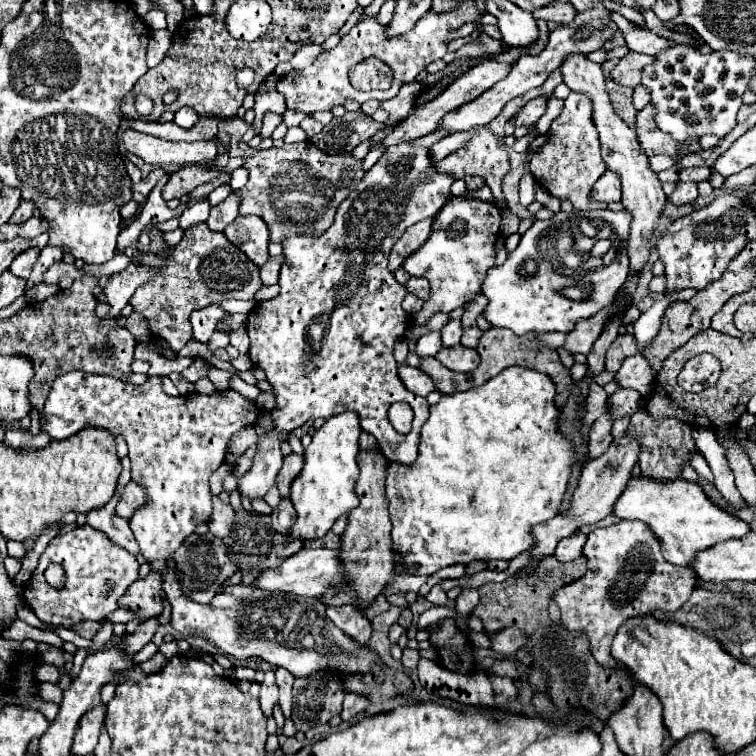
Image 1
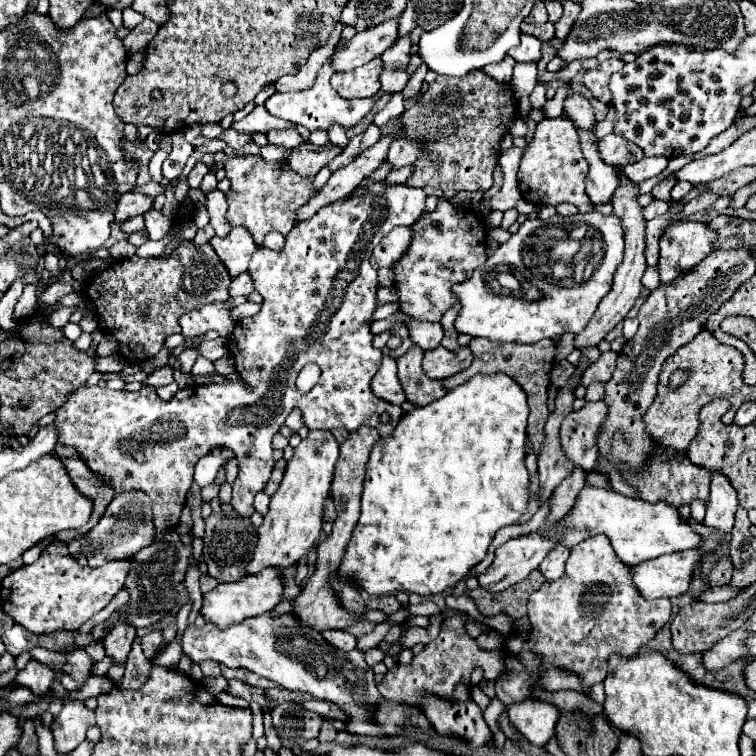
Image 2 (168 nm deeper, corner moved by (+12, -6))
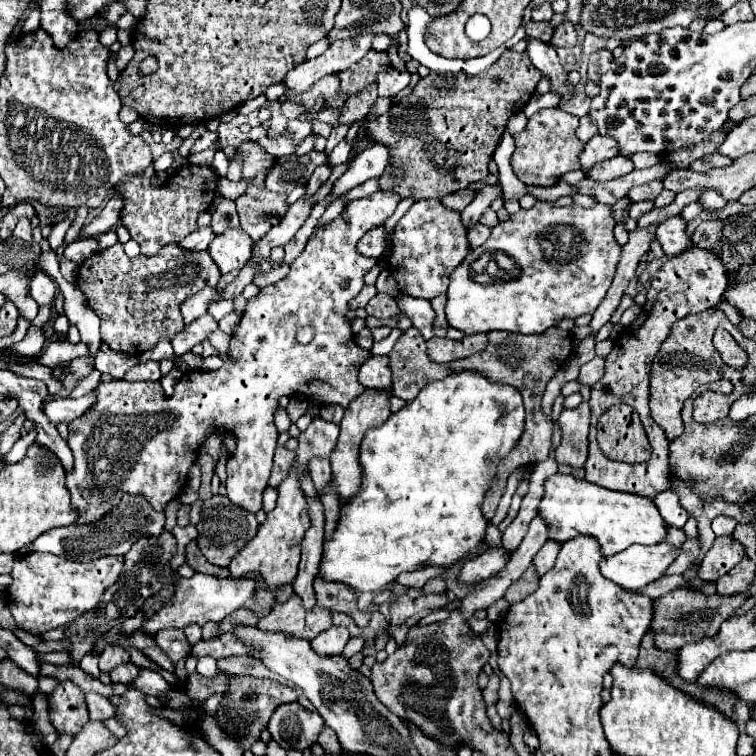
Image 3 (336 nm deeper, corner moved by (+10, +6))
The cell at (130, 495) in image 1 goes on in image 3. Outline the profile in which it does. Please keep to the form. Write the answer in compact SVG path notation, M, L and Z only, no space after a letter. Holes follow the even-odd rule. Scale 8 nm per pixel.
M124 494L120 504L114 506L106 516L102 516L102 520L94 524L70 524L66 528L52 528L50 532L44 532L32 542L30 552L50 552L74 562L92 562L108 554L124 556L134 544L134 540L140 540L142 536L158 536L164 530L164 524L166 524L164 512L154 512L146 496Z

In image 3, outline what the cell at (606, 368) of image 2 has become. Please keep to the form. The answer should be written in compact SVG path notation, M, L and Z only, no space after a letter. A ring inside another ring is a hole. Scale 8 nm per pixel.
M594 356L590 362L586 362L586 364L580 368L578 382L580 382L580 384L588 384L588 386L596 384L596 382L604 376L604 372L606 372L604 362L606 362L606 360L604 360L602 356Z

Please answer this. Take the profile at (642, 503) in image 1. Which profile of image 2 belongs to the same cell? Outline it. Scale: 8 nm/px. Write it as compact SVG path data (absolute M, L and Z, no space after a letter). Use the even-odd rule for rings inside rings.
M584 486L580 490L572 510L560 520L558 532L560 532L560 544L564 544L566 548L576 546L578 542L590 536L604 534L610 540L616 558L626 566L632 566L632 564L638 564L640 560L650 560L662 554L696 548L698 544L702 544L702 538L690 530L690 524L680 520L676 508L664 502L650 504L646 500L626 498L614 490L604 490L594 486Z

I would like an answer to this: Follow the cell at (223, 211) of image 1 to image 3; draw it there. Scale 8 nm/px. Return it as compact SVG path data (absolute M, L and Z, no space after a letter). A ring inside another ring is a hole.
M202 226L202 228L194 230L190 236L186 236L186 238L180 242L180 246L186 248L186 250L206 250L206 248L210 246L212 238L214 238L212 228L210 228L210 226Z

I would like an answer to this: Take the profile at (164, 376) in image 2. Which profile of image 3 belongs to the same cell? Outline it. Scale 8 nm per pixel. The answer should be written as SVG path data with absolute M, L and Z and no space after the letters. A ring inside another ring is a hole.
M150 360L150 362L146 362L146 364L136 364L134 368L130 368L128 372L126 372L126 376L124 376L124 380L128 380L128 382L136 382L136 380L160 380L160 364L158 362L154 362L154 360Z

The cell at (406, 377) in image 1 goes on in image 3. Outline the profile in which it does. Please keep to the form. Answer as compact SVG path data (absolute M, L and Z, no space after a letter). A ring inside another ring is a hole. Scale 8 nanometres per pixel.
M372 356L366 364L362 364L358 380L366 388L374 388L374 390L382 390L382 392L392 392L392 388L390 388L392 372L390 372L388 356Z

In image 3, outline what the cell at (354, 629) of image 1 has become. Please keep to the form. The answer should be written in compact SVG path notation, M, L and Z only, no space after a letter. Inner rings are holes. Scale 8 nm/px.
M332 626L326 632L320 632L312 640L312 648L318 654L332 656L332 654L340 654L344 650L344 646L346 646L348 640L350 640L350 634L348 634L346 626Z

